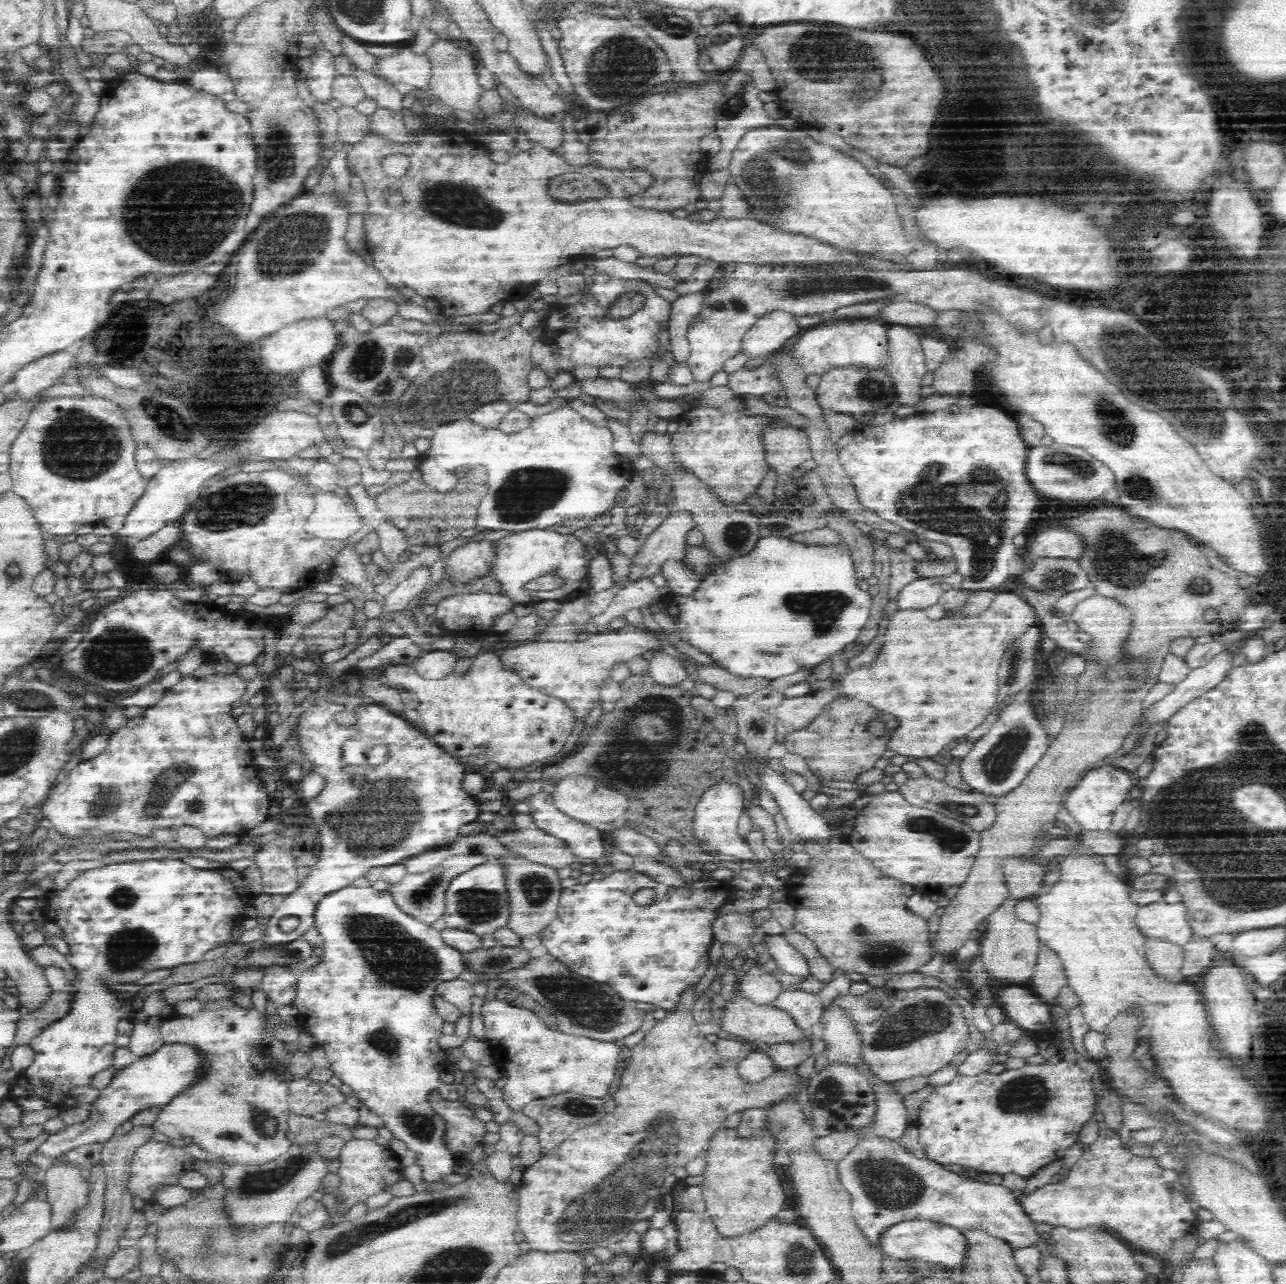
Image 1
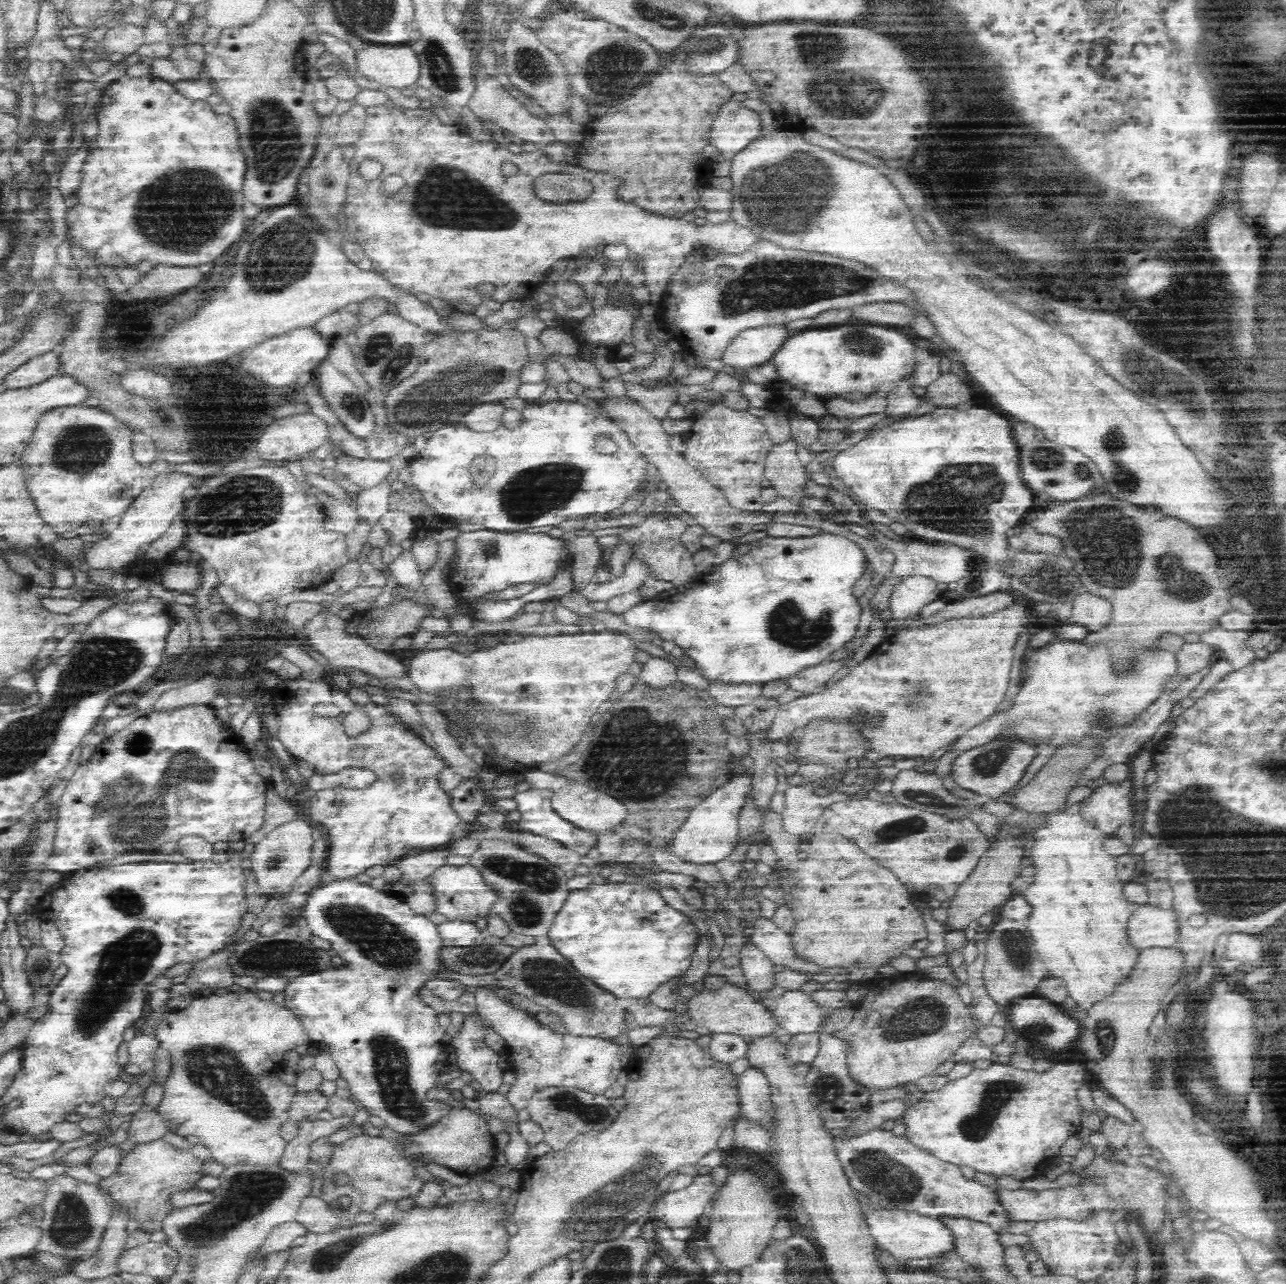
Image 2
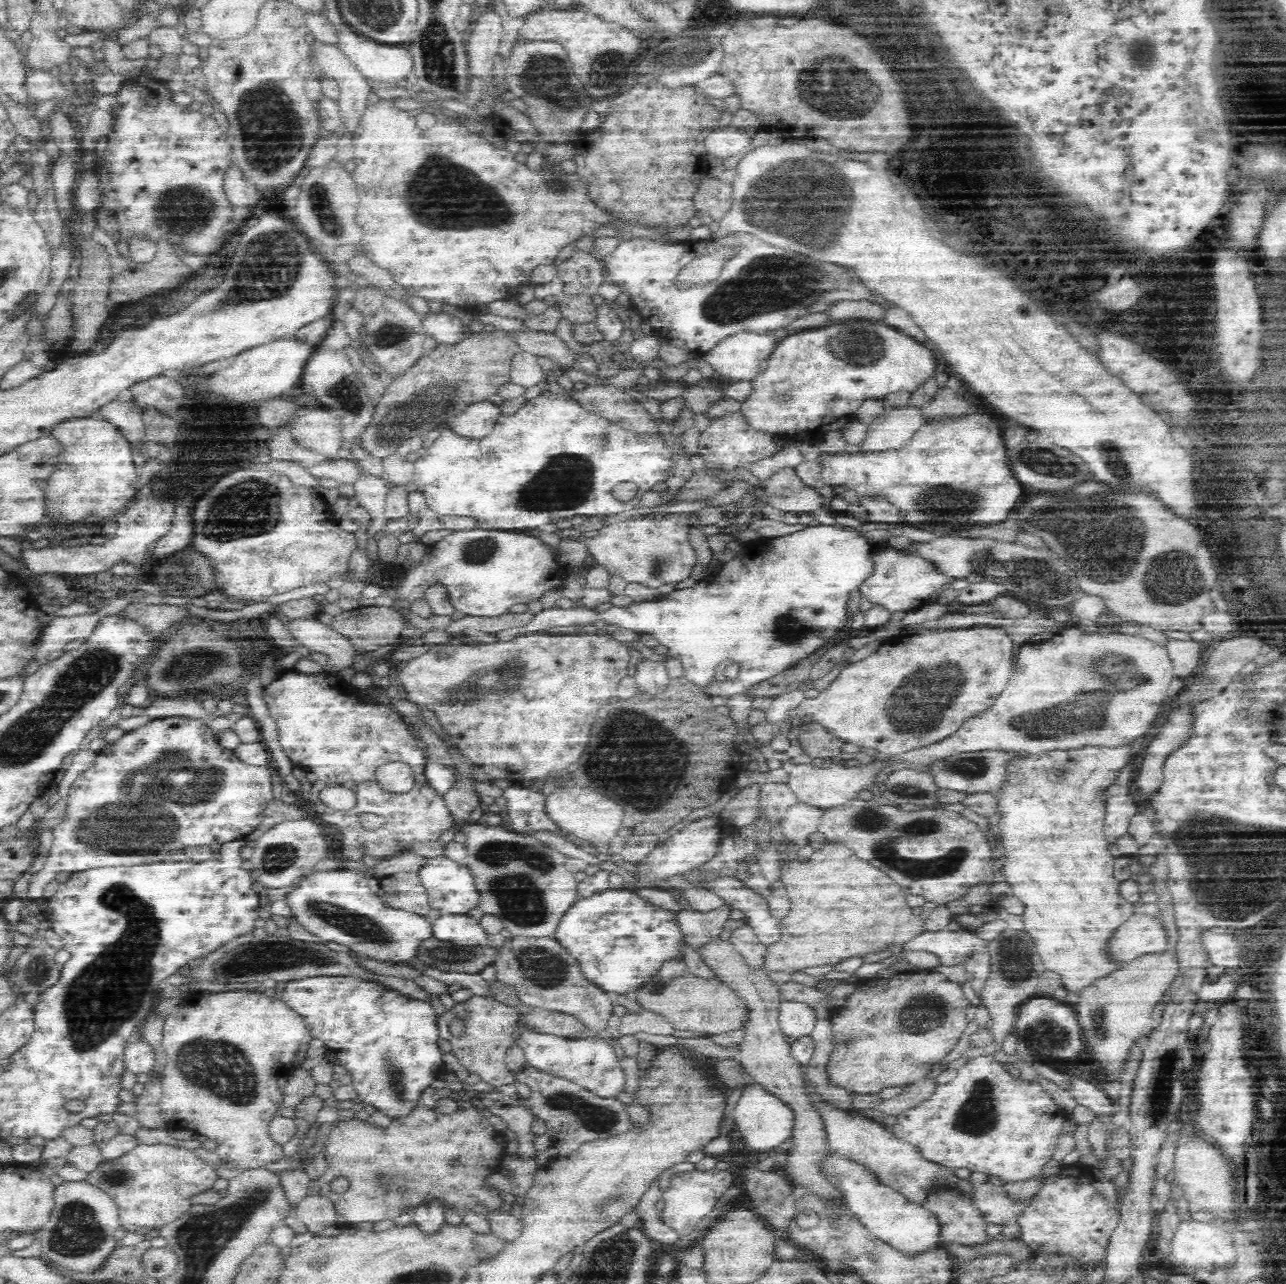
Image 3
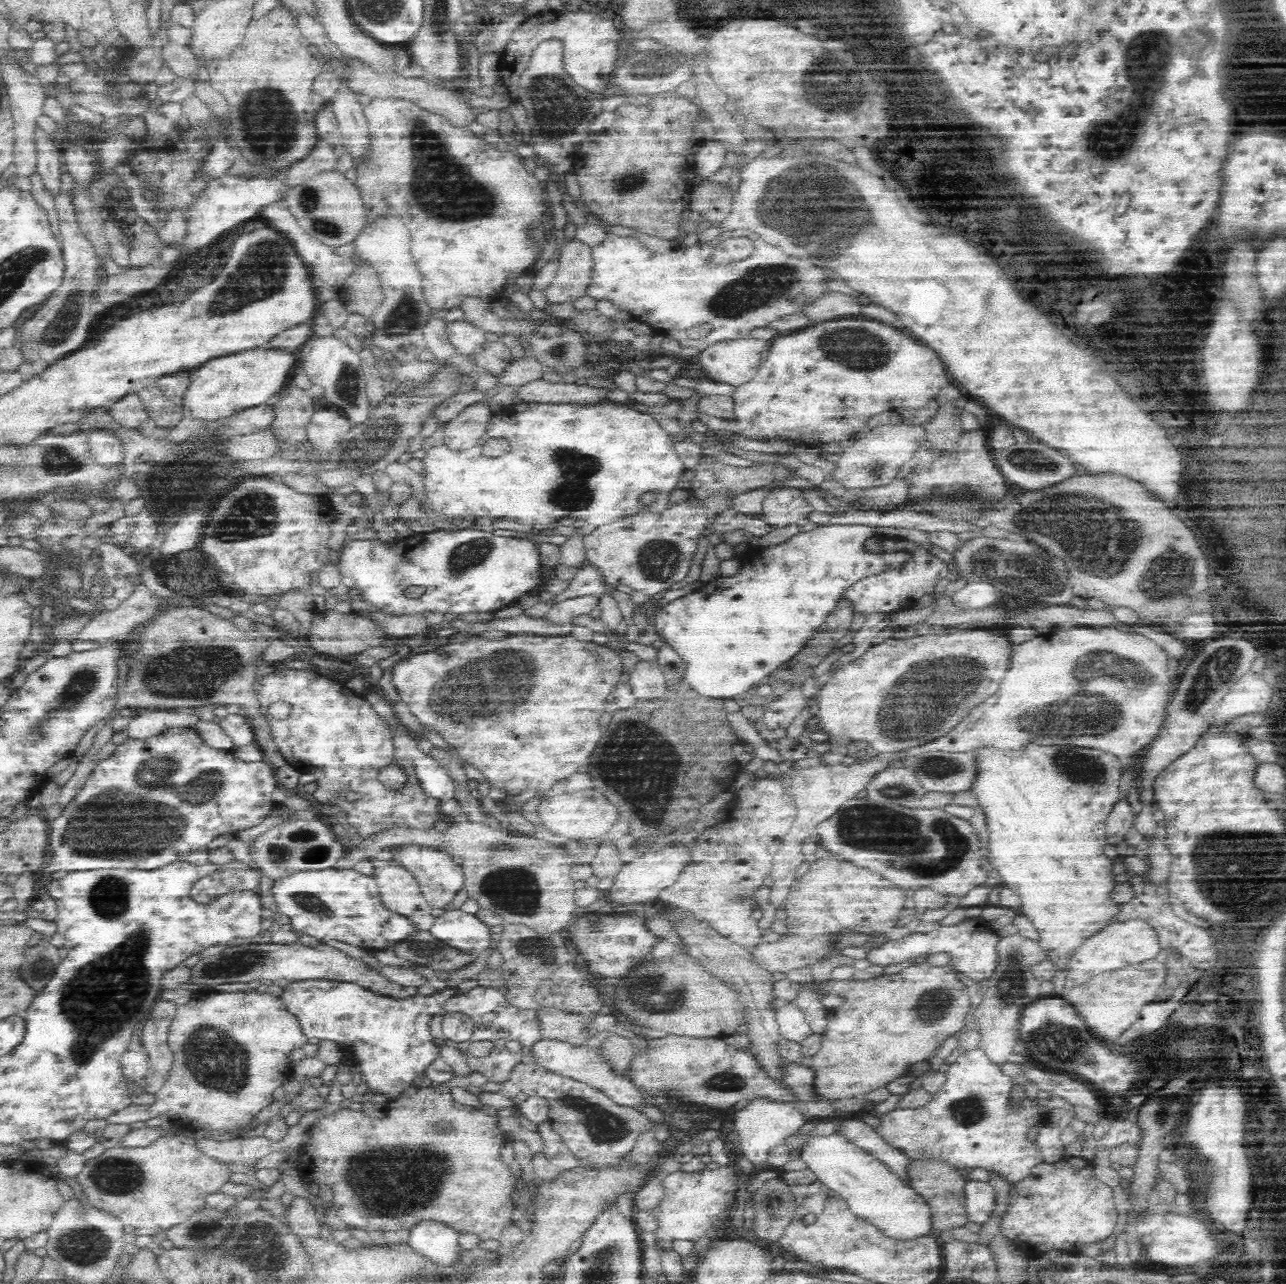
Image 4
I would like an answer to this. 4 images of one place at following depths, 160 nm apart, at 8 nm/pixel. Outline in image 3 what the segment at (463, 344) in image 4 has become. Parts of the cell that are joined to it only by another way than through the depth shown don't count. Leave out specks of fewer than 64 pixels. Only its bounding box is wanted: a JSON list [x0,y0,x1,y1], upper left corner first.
[422,311,470,344]

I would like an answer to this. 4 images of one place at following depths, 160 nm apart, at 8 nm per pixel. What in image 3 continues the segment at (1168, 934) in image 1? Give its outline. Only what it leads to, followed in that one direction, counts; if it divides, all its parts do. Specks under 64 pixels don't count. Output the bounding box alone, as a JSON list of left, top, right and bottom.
[1106,914,1169,964]

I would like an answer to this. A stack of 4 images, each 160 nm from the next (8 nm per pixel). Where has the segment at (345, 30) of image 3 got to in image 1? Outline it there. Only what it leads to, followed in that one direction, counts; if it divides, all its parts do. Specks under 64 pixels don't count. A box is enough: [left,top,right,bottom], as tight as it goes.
[373,48,432,89]

